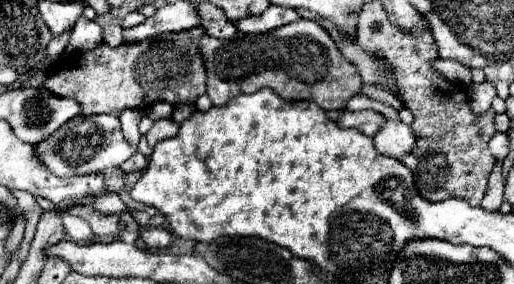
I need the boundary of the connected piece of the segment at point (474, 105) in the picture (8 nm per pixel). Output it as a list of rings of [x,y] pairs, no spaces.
[[[482,82],[482,84],[472,84],[470,86],[470,94],[468,94],[468,102],[470,102],[470,108],[476,116],[482,116],[486,110],[490,110],[490,104],[496,96],[496,88],[494,84],[488,84],[488,82]]]

